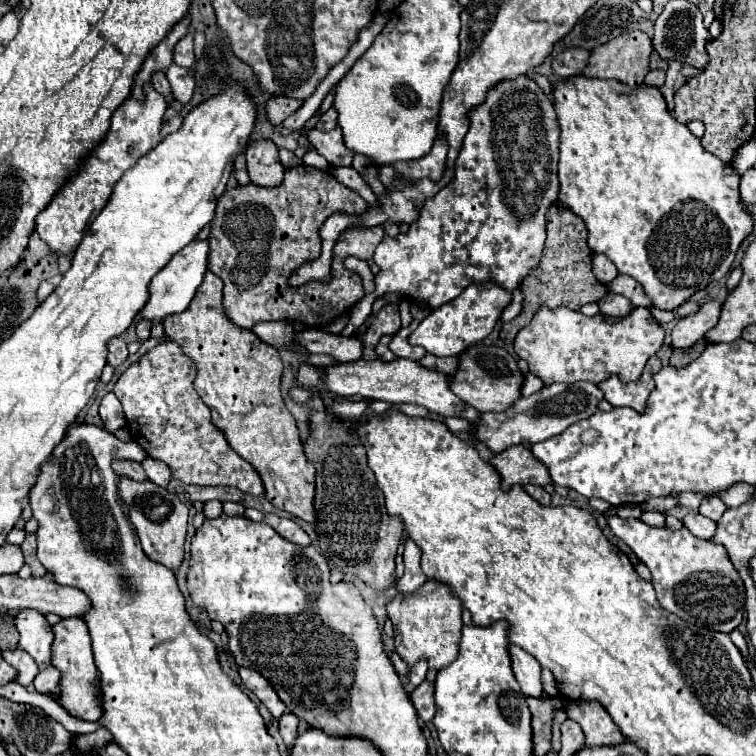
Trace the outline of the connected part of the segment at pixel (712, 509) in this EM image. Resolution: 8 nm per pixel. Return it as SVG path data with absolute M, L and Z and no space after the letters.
M710 496L710 498L702 500L702 504L700 504L700 508L698 508L698 510L700 510L700 514L702 514L702 516L706 516L706 518L710 518L710 520L718 522L718 520L722 518L724 510L726 510L726 504L724 504L720 498Z

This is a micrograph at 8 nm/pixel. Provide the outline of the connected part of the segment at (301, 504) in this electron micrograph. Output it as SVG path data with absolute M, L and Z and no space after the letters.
M210 270L190 306L180 314L168 316L162 324L166 336L194 358L198 368L194 380L196 392L214 412L212 422L228 444L260 474L266 498L276 508L314 524L316 468L306 460L296 420L284 408L280 392L282 360L278 350L262 342L252 330L238 328L224 316L222 280Z

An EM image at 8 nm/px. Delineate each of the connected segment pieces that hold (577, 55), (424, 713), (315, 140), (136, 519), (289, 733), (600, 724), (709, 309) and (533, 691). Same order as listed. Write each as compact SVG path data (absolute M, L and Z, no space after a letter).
M566 48L552 60L552 70L562 80L572 78L578 72L582 72L582 68L588 64L588 56L590 52L584 48Z
M422 680L422 684L410 694L410 700L418 712L418 718L424 722L430 722L436 714L436 704L434 704L434 684L428 680Z
M334 128L330 132L310 130L308 140L318 150L318 154L322 154L328 160L330 166L338 168L338 166L350 166L352 164L354 152L346 148L340 128Z
M122 478L118 492L126 504L130 504L130 520L136 528L140 544L146 556L170 570L178 570L184 560L184 538L186 538L186 520L188 508L178 500L176 494L170 494L166 488L158 488L152 482L134 482Z
M282 714L282 718L280 718L280 734L282 734L284 742L288 746L292 746L294 740L296 740L296 734L298 734L298 718L290 716L290 714Z
M568 702L566 714L584 730L586 746L614 746L624 742L622 732L618 732L614 720L610 720L610 714L598 702Z
M706 302L696 314L682 318L672 330L672 346L674 348L692 348L704 334L716 326L720 318L720 304Z
M510 644L508 646L510 652L510 660L512 660L512 672L518 680L518 684L522 686L522 692L526 696L542 696L542 682L540 682L540 664L534 660L532 654L528 654L526 650Z

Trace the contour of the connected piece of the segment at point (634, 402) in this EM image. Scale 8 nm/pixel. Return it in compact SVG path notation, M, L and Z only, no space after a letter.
M652 356L648 360L648 364L644 366L644 372L640 376L640 380L630 382L630 384L622 384L616 376L610 376L608 380L600 382L598 386L604 392L604 398L612 404L612 406L630 406L636 412L644 412L646 408L646 398L650 396L650 392L654 390L654 380L652 376L660 370L660 360L658 356Z

